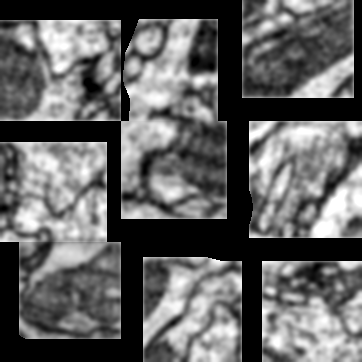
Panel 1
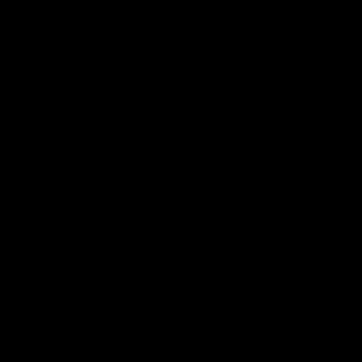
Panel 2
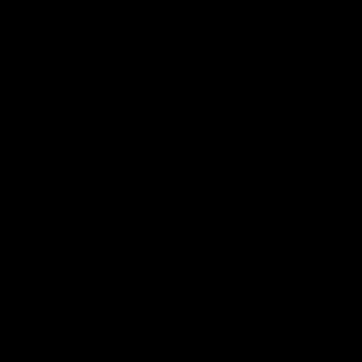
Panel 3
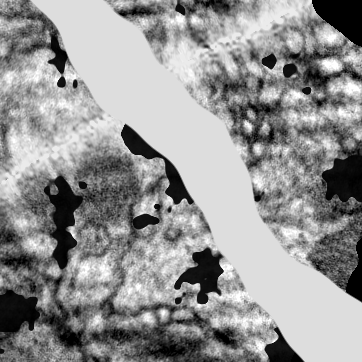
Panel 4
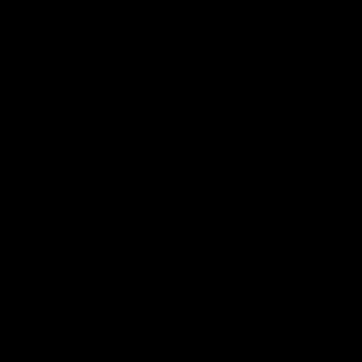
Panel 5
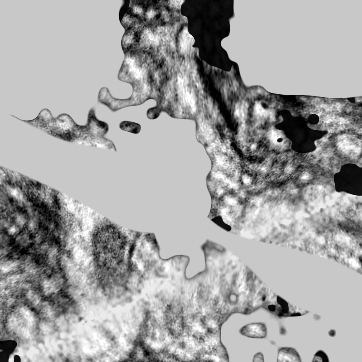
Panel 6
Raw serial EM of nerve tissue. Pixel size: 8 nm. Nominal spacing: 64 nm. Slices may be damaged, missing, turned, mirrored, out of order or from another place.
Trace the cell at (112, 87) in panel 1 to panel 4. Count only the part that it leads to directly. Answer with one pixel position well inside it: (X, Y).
(195, 23)

